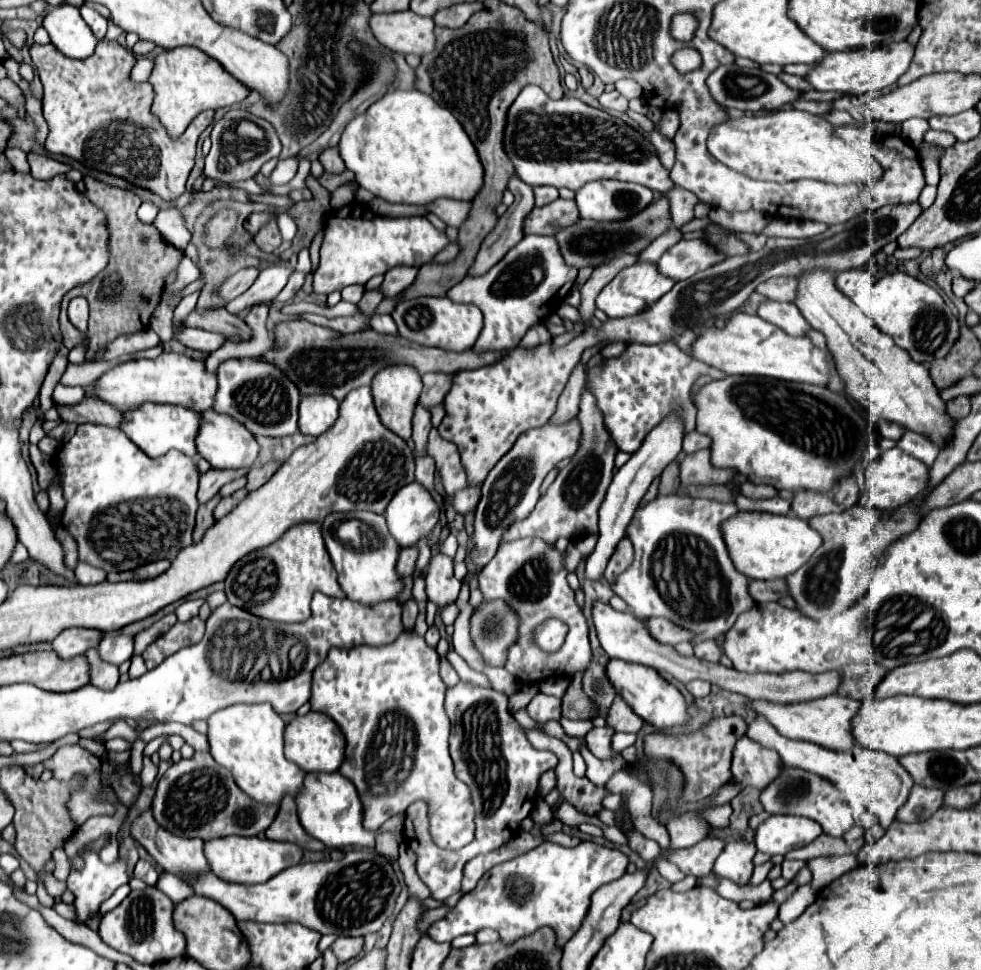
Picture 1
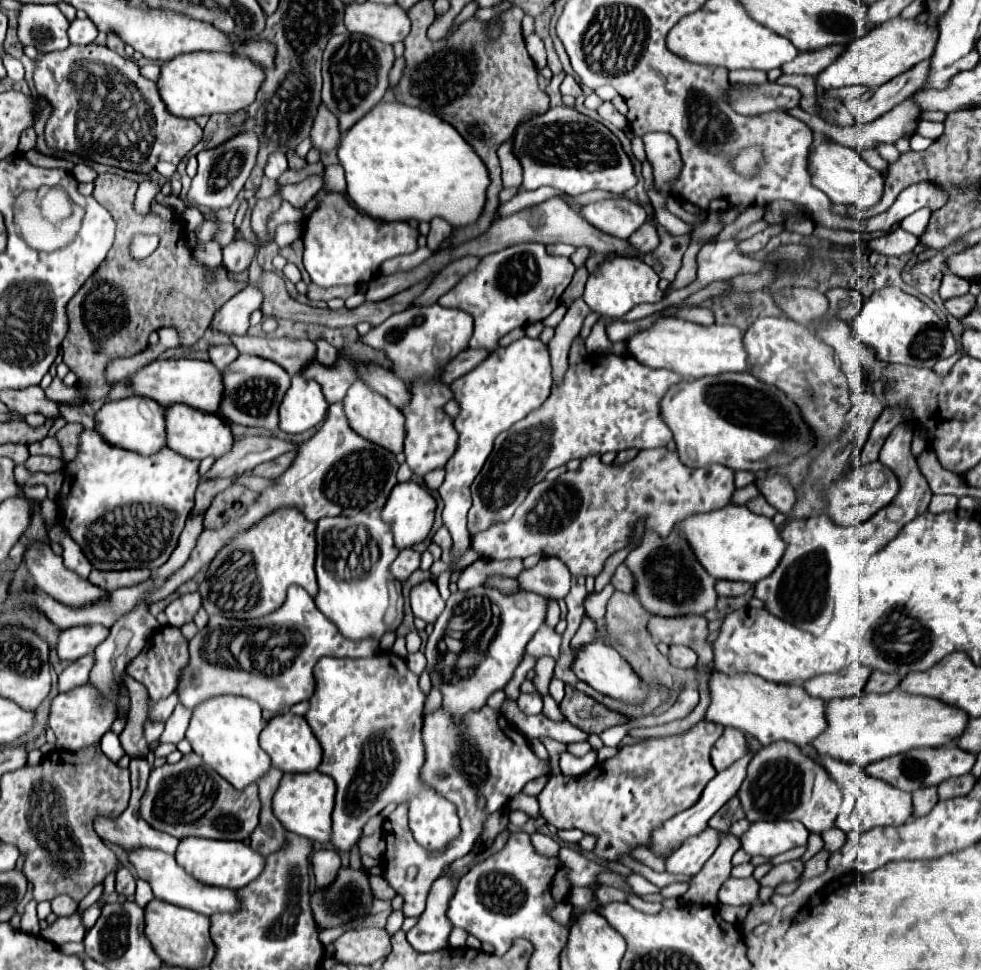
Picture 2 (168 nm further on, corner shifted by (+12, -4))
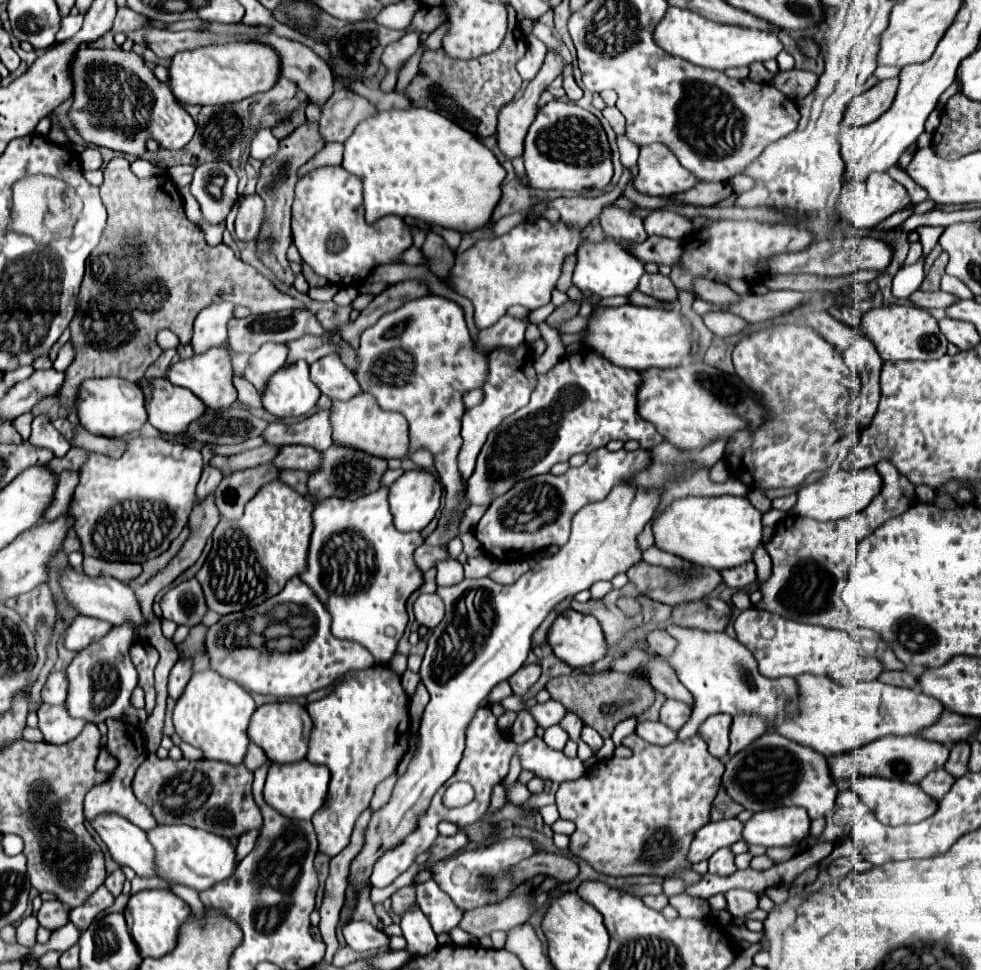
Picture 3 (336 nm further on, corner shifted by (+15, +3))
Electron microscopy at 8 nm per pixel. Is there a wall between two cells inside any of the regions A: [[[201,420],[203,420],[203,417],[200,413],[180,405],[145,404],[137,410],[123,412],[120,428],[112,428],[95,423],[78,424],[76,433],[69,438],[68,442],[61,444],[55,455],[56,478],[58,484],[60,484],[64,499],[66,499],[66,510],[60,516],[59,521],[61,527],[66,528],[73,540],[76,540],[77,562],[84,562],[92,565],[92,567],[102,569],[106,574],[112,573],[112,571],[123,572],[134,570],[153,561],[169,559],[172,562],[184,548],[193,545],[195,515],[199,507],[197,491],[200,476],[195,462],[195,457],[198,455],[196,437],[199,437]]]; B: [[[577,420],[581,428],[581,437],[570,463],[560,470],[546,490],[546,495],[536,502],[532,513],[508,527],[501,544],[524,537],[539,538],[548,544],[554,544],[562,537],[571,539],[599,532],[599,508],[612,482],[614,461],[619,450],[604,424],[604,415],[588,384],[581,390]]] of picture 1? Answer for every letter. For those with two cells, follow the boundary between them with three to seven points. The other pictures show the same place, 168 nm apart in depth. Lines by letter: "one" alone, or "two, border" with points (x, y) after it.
A: two, border (119, 429), (149, 456), (158, 457), (168, 450), (175, 448), (185, 455), (194, 458)
B: one

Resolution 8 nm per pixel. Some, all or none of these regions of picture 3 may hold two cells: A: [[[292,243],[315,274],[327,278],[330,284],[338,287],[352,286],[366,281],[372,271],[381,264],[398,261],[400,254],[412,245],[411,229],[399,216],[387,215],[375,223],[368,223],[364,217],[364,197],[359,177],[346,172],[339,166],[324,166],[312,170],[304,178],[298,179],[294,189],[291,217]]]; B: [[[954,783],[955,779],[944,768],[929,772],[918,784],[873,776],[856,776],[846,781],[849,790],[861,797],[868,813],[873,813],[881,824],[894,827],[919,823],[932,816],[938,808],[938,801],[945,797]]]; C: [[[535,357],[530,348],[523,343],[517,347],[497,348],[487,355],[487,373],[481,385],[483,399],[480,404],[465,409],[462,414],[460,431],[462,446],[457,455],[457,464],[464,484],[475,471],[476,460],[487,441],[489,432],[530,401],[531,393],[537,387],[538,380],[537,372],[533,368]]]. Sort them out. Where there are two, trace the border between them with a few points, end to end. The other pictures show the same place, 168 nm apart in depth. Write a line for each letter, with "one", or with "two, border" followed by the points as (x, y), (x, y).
A: one
B: two, border (918, 784), (926, 794), (937, 801)
C: one

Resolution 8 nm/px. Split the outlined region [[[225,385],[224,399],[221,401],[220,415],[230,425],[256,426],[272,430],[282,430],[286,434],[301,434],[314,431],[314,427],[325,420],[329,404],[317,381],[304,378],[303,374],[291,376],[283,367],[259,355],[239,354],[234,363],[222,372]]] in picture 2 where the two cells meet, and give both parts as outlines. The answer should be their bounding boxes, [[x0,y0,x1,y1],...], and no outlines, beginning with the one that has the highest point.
[[220,354,291,431],[279,374,329,434]]

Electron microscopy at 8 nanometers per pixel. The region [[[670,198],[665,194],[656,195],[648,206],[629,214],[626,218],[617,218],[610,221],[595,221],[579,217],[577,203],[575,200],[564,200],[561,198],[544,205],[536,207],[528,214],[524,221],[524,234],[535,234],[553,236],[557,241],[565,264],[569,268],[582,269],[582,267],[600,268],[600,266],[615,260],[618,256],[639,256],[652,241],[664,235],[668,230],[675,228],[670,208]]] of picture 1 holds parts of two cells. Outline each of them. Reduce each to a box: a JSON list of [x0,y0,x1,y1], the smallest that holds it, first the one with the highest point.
[[553,194,675,269],[524,198,579,236]]

